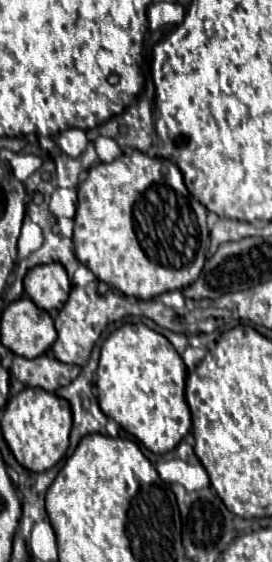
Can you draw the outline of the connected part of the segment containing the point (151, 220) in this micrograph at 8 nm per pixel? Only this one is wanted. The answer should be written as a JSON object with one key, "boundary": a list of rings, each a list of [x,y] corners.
{"boundary":[[[140,150],[122,154],[110,164],[98,162],[78,186],[78,206],[74,218],[74,252],[100,282],[118,288],[126,296],[150,300],[168,290],[190,286],[206,260],[210,232],[206,226],[206,208],[186,190],[178,166],[164,158],[150,158]]]}

